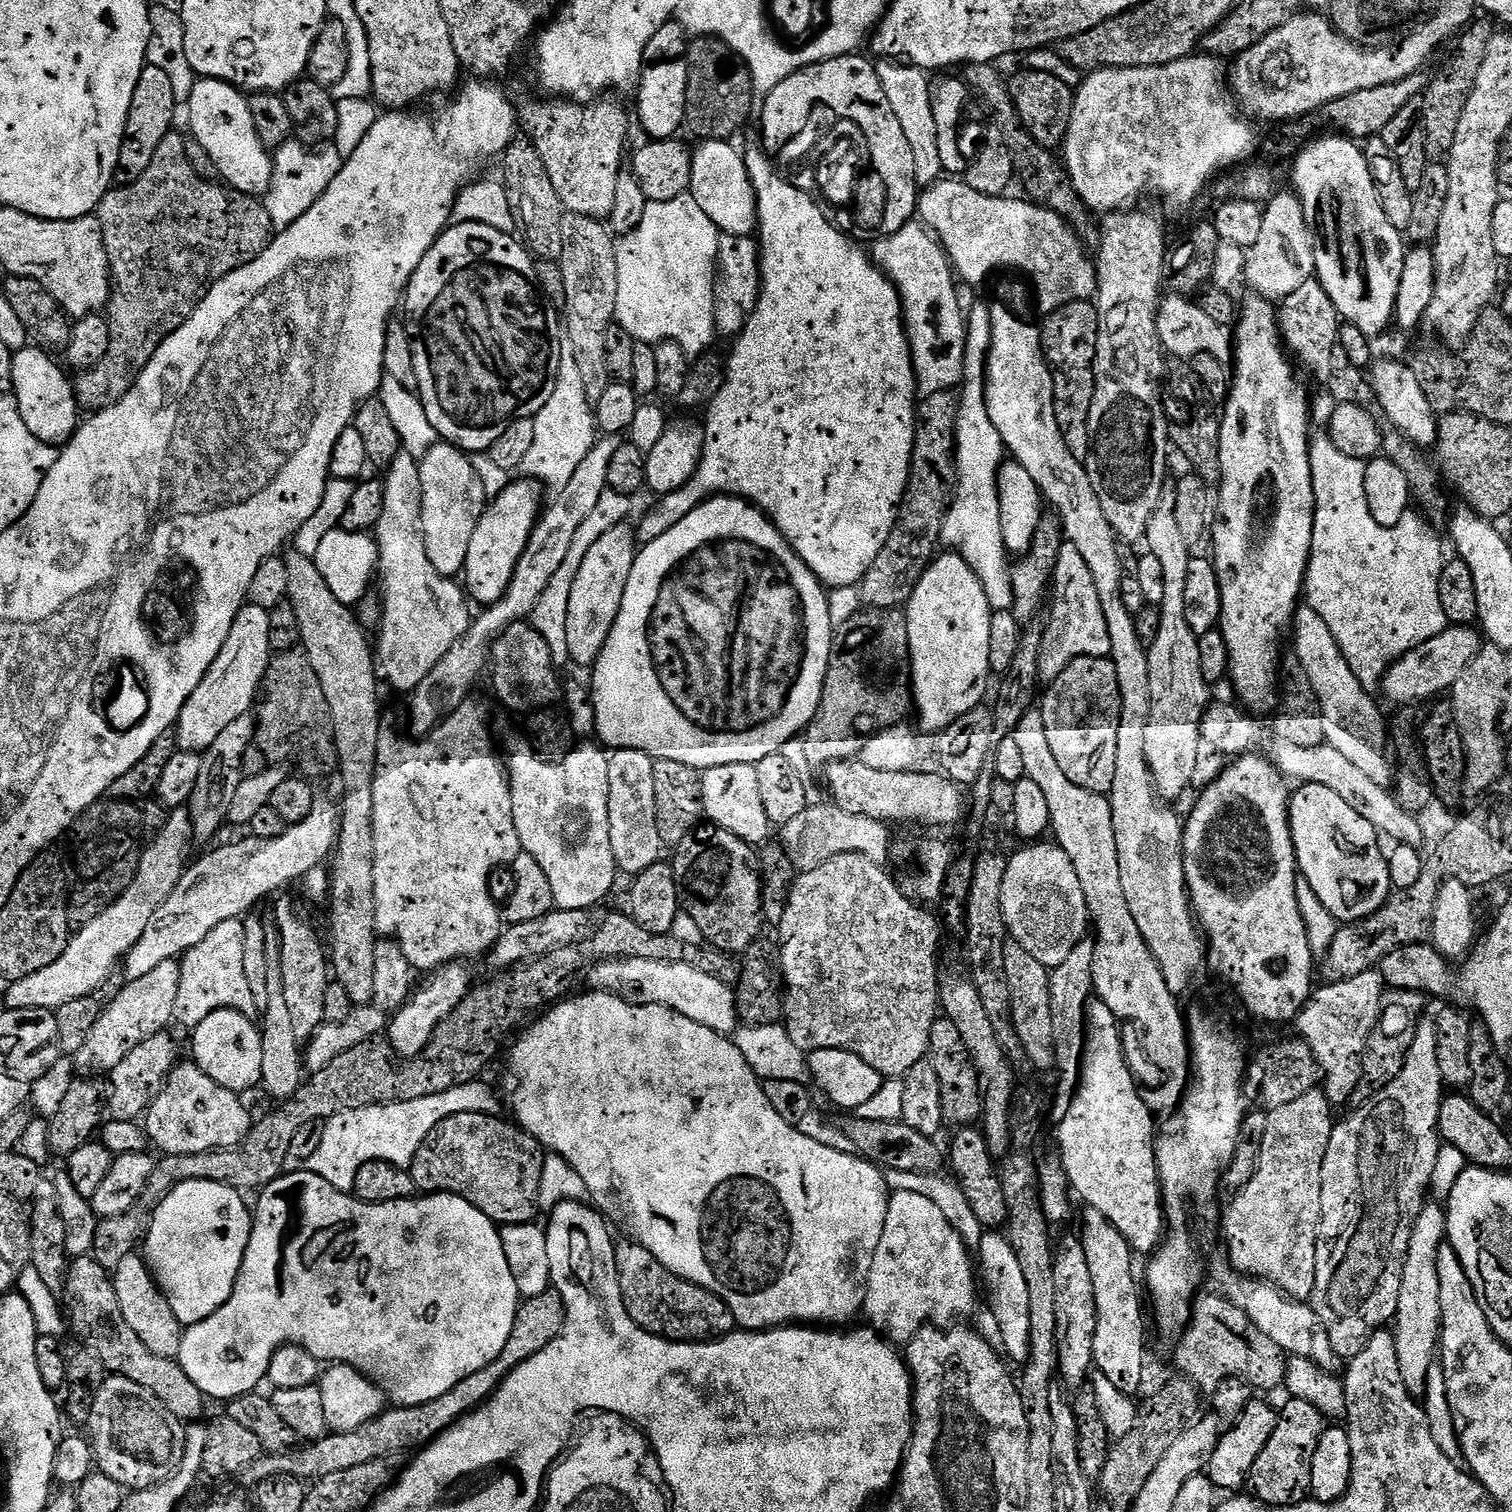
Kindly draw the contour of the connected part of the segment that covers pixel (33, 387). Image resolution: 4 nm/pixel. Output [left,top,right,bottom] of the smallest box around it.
[12,346,82,446]

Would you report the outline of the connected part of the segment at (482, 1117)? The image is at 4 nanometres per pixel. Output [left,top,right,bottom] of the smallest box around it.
[410,1112,546,1226]

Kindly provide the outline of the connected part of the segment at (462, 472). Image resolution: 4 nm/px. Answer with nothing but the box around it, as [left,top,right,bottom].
[419,442,486,577]

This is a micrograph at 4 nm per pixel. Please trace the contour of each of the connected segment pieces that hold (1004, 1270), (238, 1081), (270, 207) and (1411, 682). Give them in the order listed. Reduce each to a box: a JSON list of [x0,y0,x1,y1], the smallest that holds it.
[[978,1230,1030,1366],[191,1008,262,1094],[262,138,345,230],[1382,626,1482,706]]

